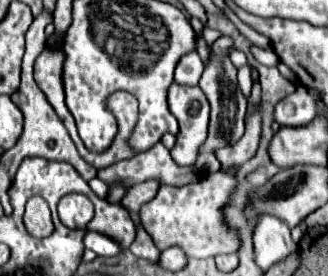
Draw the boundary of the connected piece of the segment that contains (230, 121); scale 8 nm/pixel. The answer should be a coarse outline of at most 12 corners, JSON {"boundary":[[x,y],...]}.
{"boundary":[[232,39],[212,45],[200,89],[210,103],[210,129],[198,171],[220,169],[216,151],[244,135],[246,97],[224,55]]}

